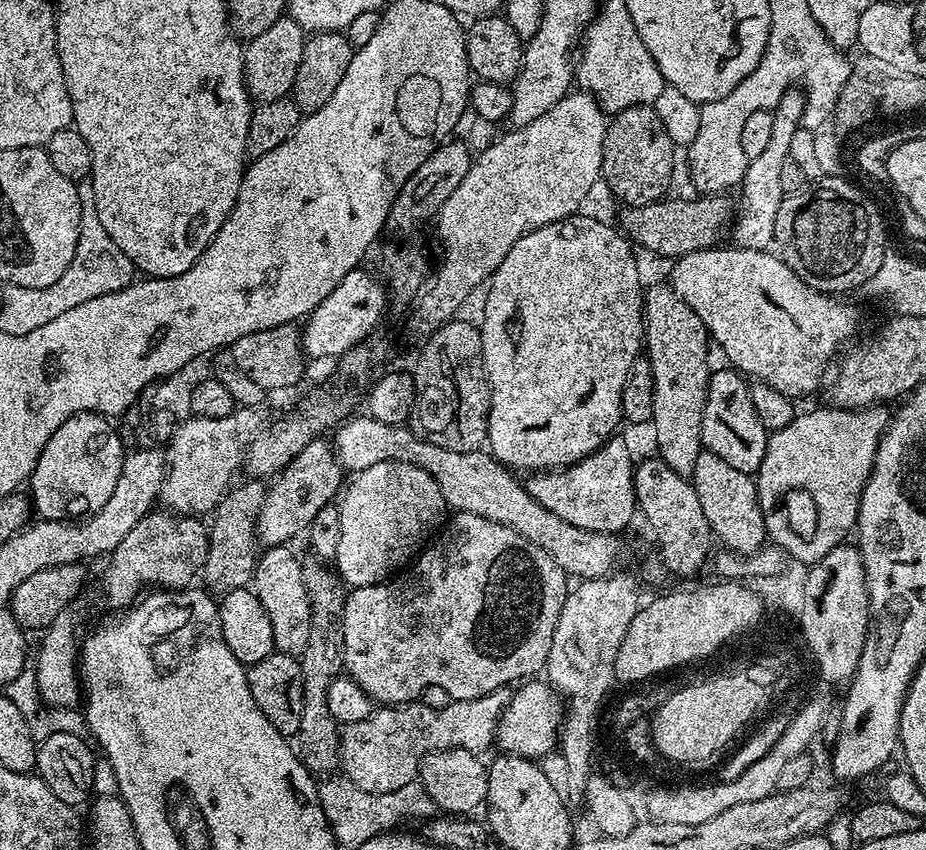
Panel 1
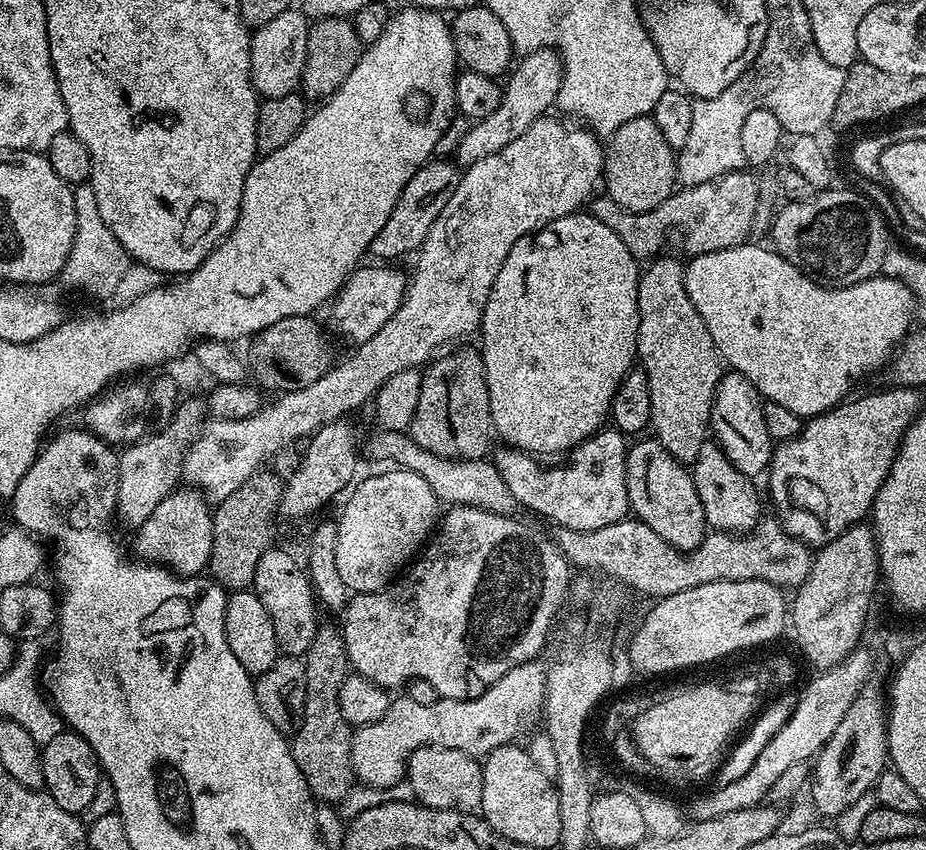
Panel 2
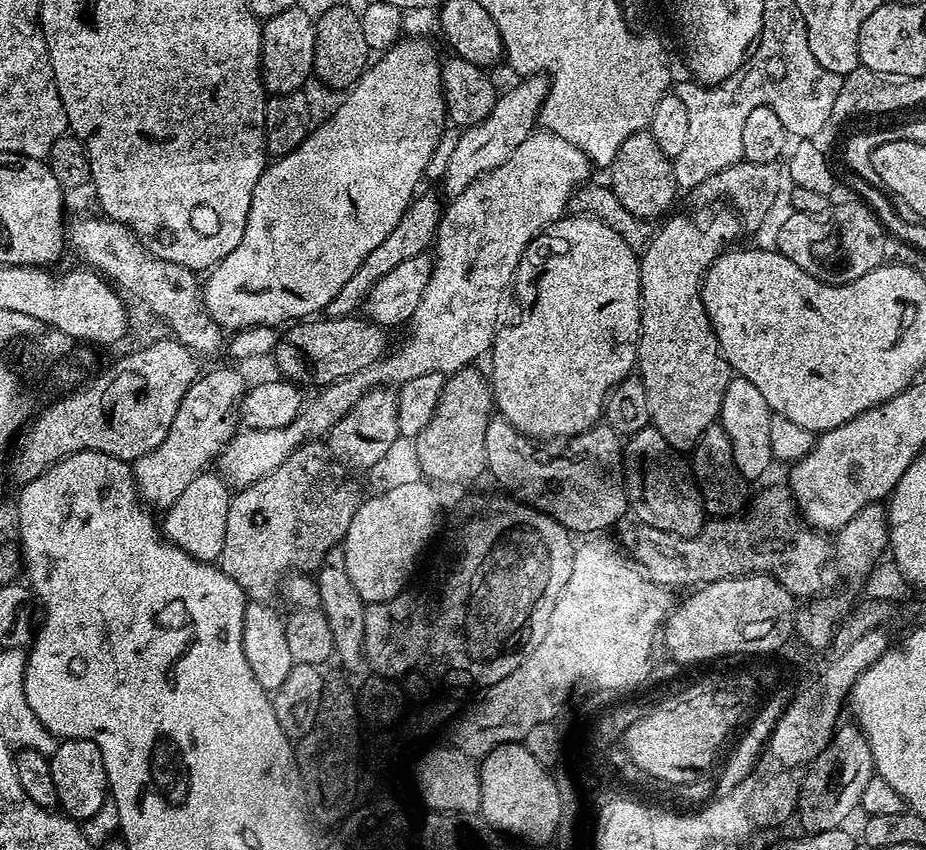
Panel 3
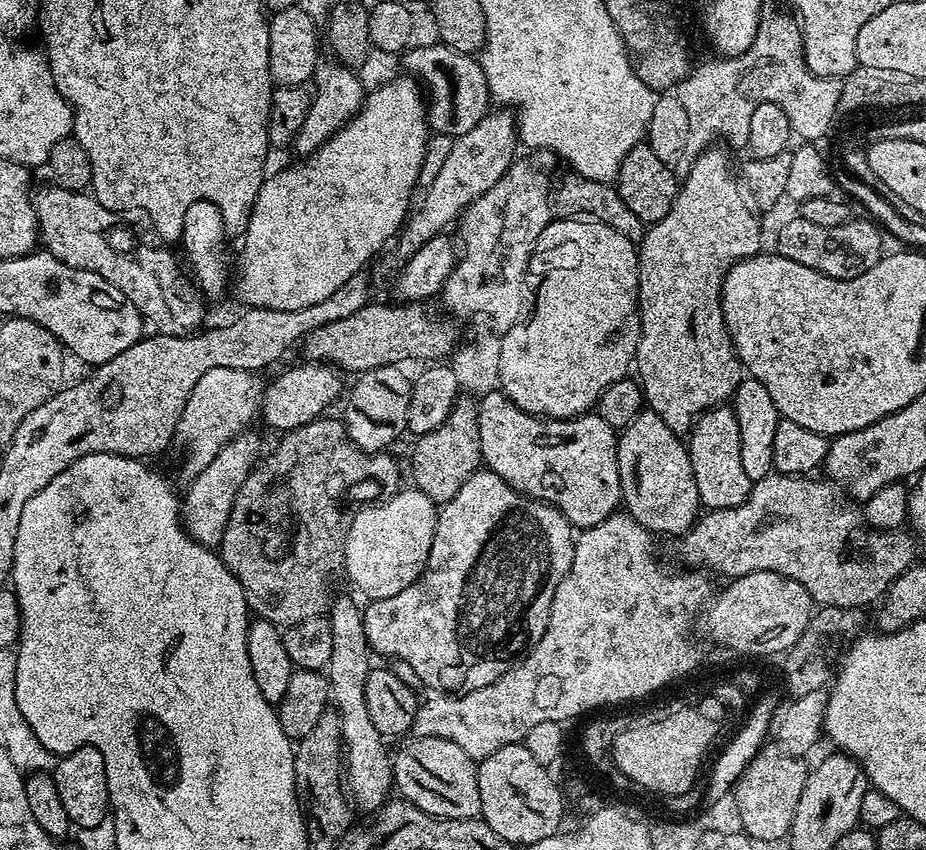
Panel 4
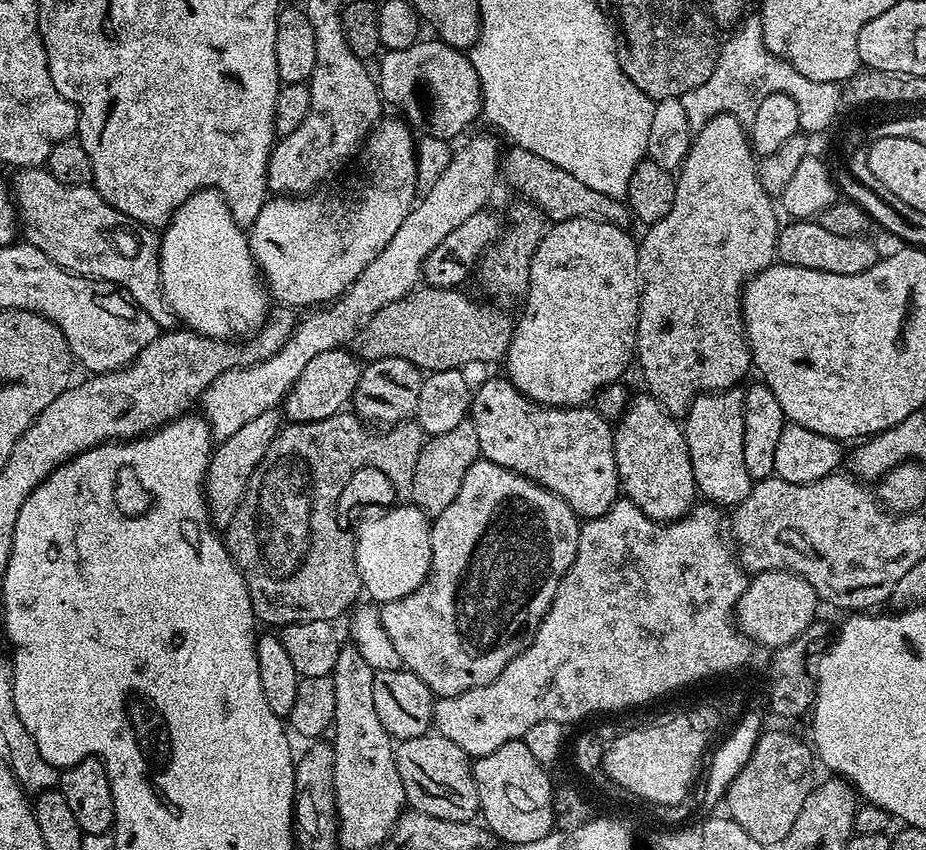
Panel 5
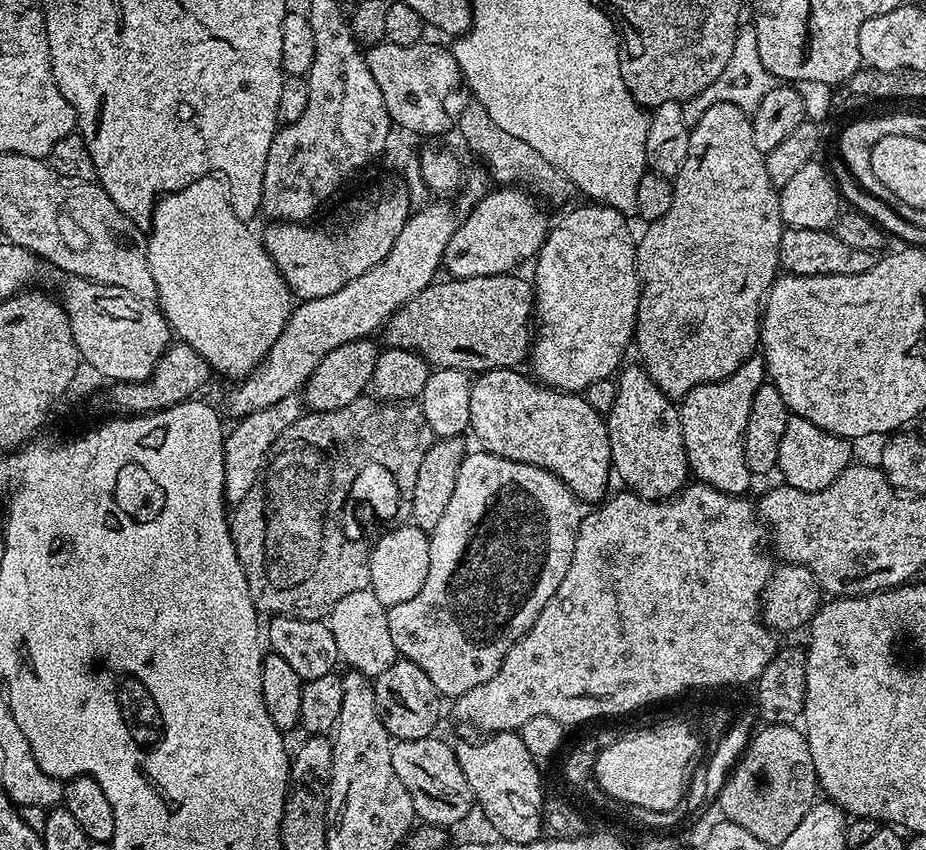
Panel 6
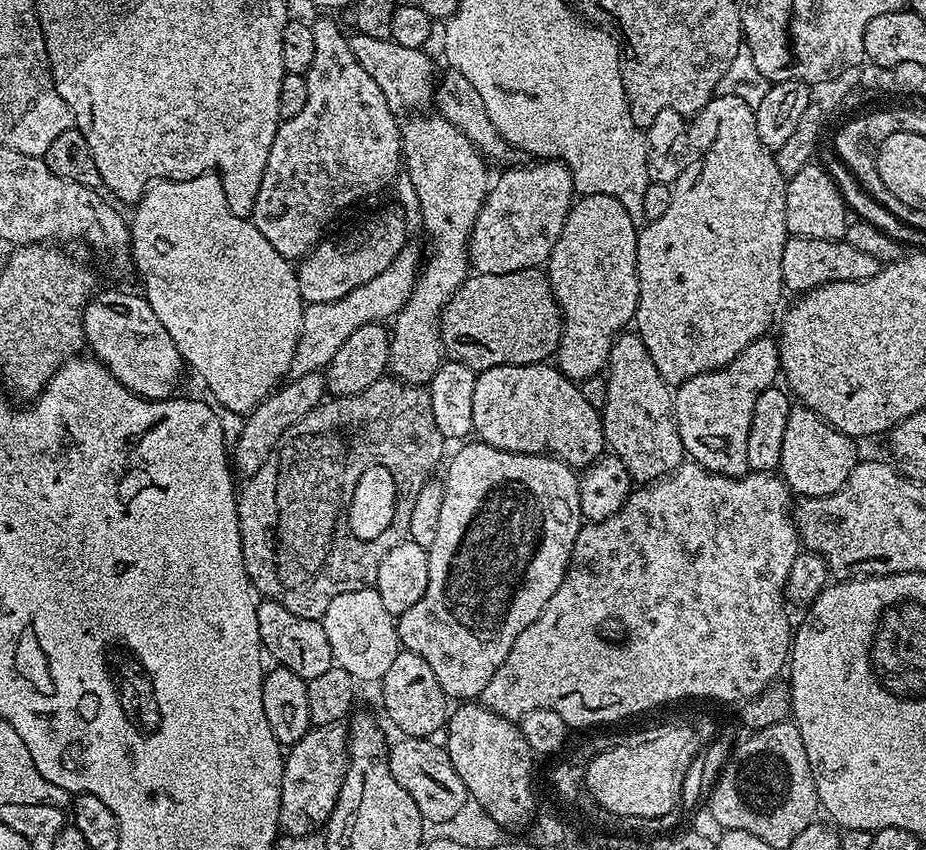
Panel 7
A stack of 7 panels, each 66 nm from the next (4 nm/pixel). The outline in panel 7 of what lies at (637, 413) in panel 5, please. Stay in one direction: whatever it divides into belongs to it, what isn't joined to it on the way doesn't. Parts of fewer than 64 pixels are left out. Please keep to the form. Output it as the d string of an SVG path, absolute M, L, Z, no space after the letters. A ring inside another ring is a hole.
M632 330L625 331L612 341L612 349L606 365L606 406L602 410L604 421L604 443L616 456L622 466L626 466L629 476L637 485L653 484L663 476L668 476L678 465L685 463L686 453L682 438L678 434L676 407L672 405L673 389L658 374L654 358L646 350L642 338Z

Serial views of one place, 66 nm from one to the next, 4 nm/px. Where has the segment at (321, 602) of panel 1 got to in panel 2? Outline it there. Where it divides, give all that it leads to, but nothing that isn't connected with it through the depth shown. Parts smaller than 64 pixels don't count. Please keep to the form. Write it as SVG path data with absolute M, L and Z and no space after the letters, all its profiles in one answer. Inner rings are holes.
M321 623L314 642L310 642L310 650L302 657L302 663L306 674L306 710L302 726L290 740L294 762L298 762L298 770L302 770L302 778L306 778L306 786L313 797L336 806L347 798L354 787L350 758L354 728L346 722L338 706L338 690L342 690L342 682L350 675L341 629Z

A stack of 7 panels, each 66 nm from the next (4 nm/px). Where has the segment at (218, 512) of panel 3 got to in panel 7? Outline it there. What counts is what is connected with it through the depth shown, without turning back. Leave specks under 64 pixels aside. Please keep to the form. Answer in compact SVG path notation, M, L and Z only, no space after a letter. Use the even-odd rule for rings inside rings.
M320 372L302 374L291 382L293 384L285 383L272 395L267 396L254 411L247 413L245 420L248 421L245 422L244 429L236 440L236 452L234 448L234 468L239 475L241 472L241 477L247 478L255 474L284 437L286 430L297 424L303 416L310 414L310 410L317 408L325 399L326 380Z

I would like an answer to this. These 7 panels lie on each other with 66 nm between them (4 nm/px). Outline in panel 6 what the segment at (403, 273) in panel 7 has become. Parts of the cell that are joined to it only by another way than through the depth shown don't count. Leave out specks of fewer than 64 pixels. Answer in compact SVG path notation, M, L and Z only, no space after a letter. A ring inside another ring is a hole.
M429 202L424 208L409 215L406 226L402 226L398 238L394 238L394 246L390 246L390 254L386 254L382 262L366 270L366 274L362 274L354 282L346 282L346 286L342 286L342 290L334 290L334 294L326 294L313 300L300 300L288 315L282 334L278 336L259 368L243 377L233 387L237 388L228 396L228 408L233 412L233 417L249 416L258 410L266 410L266 406L274 406L274 402L282 402L282 398L297 395L310 378L310 374L314 374L318 362L322 362L322 358L326 358L330 350L338 350L338 346L346 342L362 340L379 333L403 304L422 294L422 290L426 290L437 279L436 271L441 271L446 242L450 242L457 223L458 215L456 216L450 205Z

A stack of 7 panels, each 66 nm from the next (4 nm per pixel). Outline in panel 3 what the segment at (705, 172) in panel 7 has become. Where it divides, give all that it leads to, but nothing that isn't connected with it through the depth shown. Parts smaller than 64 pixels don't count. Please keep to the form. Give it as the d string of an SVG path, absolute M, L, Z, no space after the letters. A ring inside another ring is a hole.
M733 211L720 212L717 216L709 218L705 224L699 224L696 220L691 220L688 216L672 216L669 215L661 228L657 227L653 231L648 245L642 249L642 255L639 257L640 262L640 343L636 345L636 362L638 365L638 374L644 380L646 386L646 398L650 398L650 418L652 419L651 427L658 430L658 434L662 434L662 438L666 438L666 442L676 452L681 454L691 453L696 447L700 436L711 424L717 423L720 407L722 406L722 398L726 398L726 386L730 386L733 378L732 367L728 364L728 359L722 354L720 343L716 337L716 332L712 328L712 323L706 312L706 306L700 297L700 284L704 280L704 275L708 272L708 267L720 257L721 252L725 251L726 244L724 240L732 240L739 234L740 228L742 232L741 219L736 216Z

